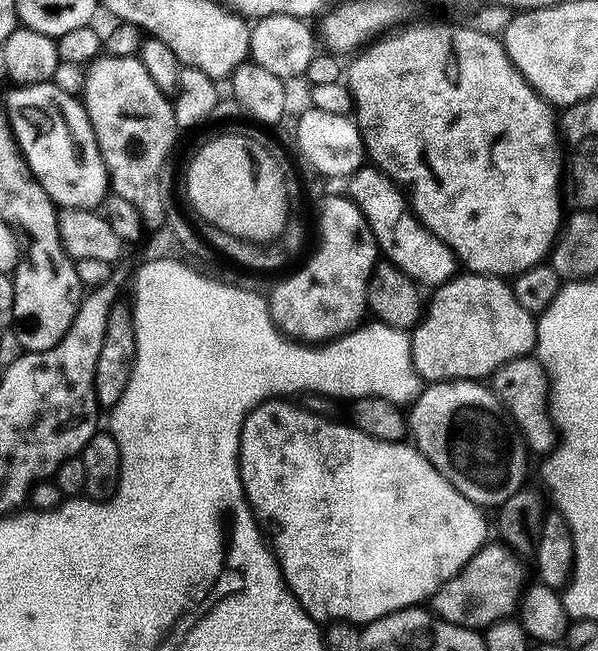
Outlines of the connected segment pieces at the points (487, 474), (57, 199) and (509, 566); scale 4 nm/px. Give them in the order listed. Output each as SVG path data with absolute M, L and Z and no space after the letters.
M445 380L432 382L421 391L410 408L408 426L415 447L419 448L435 468L470 502L481 506L499 506L525 487L524 472L512 468L516 455L522 449L522 437L507 408L491 387L474 380Z
M56 82L30 84L21 87L19 92L20 100L10 101L6 111L32 176L61 209L99 209L109 195L110 181L83 103L63 92Z
M485 543L483 548L477 550L470 558L470 562L466 562L464 569L457 576L451 576L430 598L431 611L446 622L483 630L489 624L509 619L517 611L526 587L525 561L507 544L492 543Z

